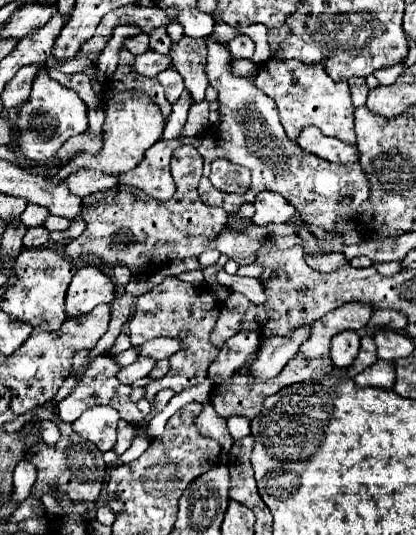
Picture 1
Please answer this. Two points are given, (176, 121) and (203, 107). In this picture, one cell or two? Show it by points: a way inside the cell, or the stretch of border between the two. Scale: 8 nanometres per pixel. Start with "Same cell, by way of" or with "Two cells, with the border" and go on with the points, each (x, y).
Two cells, with the border (180, 137), (181, 132), (185, 127), (189, 110), (191, 109), (191, 106), (194, 103)

